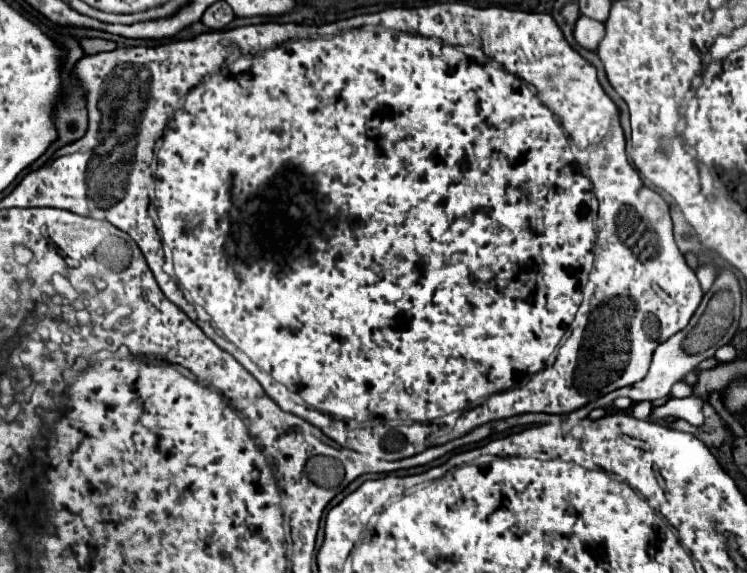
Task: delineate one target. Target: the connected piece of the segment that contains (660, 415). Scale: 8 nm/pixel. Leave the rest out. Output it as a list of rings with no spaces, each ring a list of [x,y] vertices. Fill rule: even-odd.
[[[689,396],[689,398],[669,398],[663,406],[653,406],[649,420],[651,422],[665,422],[665,418],[683,418],[693,426],[703,424],[703,414],[701,414],[701,404],[703,400]]]

